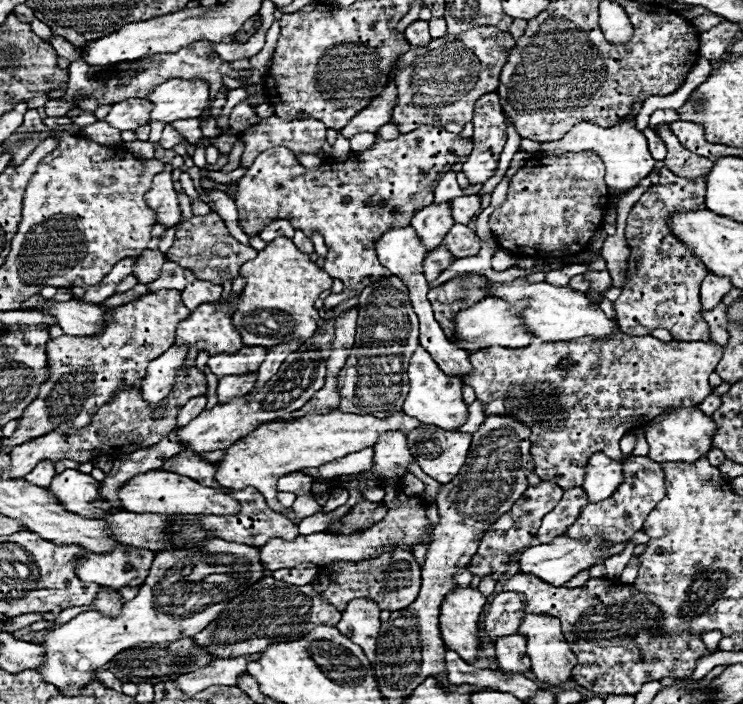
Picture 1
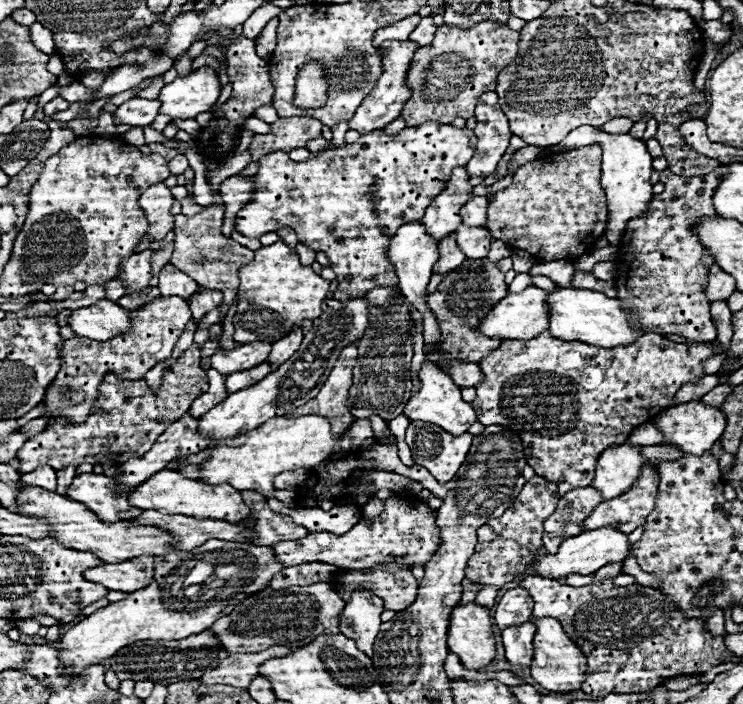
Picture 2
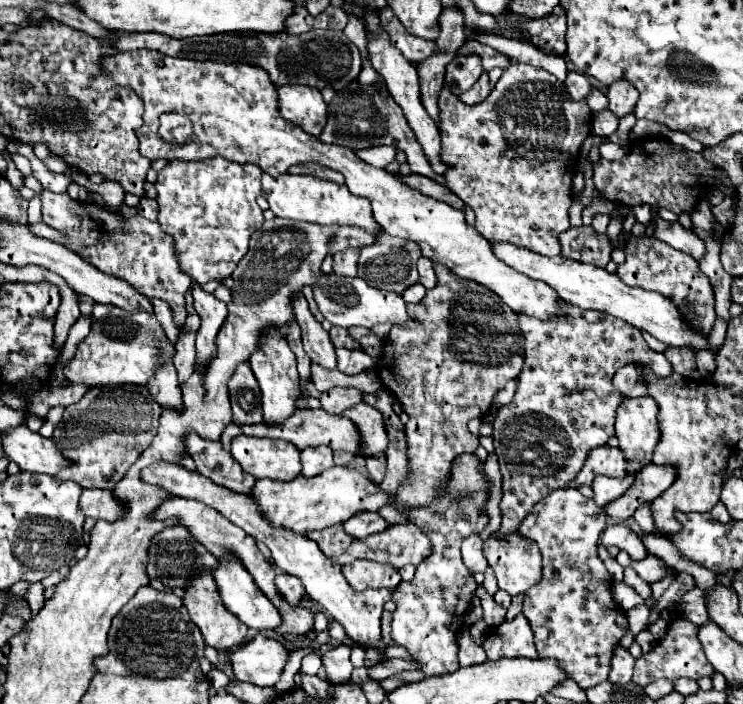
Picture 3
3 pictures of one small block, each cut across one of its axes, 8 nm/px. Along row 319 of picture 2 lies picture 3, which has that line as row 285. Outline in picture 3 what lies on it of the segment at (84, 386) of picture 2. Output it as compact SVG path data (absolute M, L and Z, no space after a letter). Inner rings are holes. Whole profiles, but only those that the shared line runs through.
M44 190L40 198L42 198L42 220L48 226L66 232L66 248L86 258L86 262L94 264L104 274L112 274L126 280L140 294L146 294L148 298L166 300L172 308L174 322L178 322L178 326L184 324L188 316L184 308L184 296L190 290L192 280L180 268L174 238L162 232L158 222L150 222L142 216L124 218L120 214L106 212L96 204L76 202L68 194L54 194Z

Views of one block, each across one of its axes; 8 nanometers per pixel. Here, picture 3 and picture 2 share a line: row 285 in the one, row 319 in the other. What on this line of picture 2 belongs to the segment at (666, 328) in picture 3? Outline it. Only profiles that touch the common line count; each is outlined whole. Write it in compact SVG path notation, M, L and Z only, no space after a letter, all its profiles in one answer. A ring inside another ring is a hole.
M558 288L548 294L546 306L550 314L548 332L560 340L578 340L598 348L614 348L614 346L632 344L638 336L642 336L642 332L634 330L628 324L626 312L622 310L622 304L618 302L618 298L608 298L600 292L578 290L578 288Z

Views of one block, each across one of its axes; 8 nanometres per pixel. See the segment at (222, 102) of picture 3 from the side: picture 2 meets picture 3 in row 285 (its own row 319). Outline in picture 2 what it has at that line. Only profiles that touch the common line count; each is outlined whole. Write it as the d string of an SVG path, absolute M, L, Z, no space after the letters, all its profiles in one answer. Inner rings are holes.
M528 286L520 294L508 294L502 298L502 304L490 308L490 312L478 324L478 332L484 336L498 336L500 340L532 340L534 336L542 334L548 328L548 314L546 314L546 290L536 286Z

